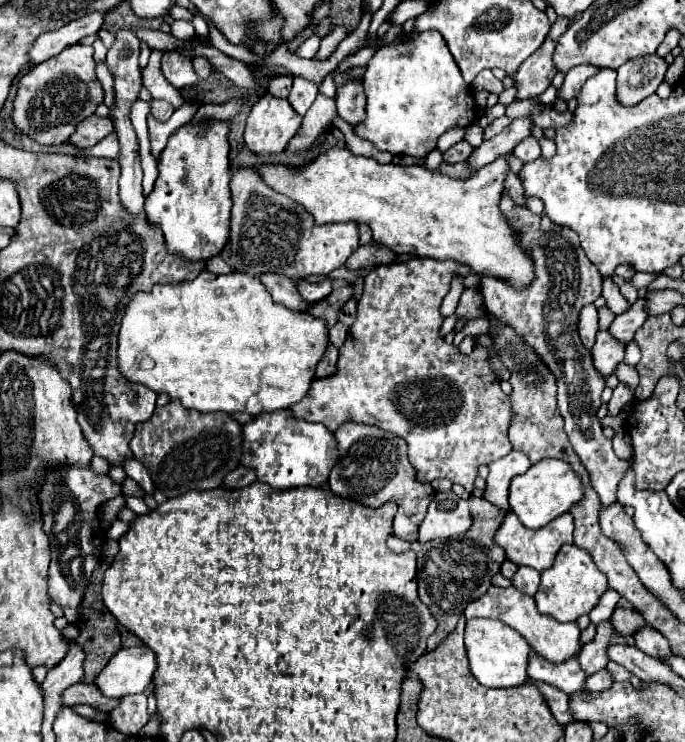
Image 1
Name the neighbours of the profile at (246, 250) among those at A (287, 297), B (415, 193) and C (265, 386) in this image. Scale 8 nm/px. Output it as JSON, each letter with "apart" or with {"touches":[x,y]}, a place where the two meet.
{"A":{"touches":[279,274]},"B":{"touches":[303,205]},"C":{"touches":[246,274]}}

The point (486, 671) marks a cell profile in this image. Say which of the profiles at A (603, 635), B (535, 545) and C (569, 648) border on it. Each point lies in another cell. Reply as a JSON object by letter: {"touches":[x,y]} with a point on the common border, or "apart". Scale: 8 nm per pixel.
{"A":"apart","B":"apart","C":{"touches":[508,625]}}

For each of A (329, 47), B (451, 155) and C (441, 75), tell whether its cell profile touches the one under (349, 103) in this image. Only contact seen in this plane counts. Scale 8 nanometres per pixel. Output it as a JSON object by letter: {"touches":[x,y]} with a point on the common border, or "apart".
{"A":"apart","B":"apart","C":{"touches":[365,105]}}

